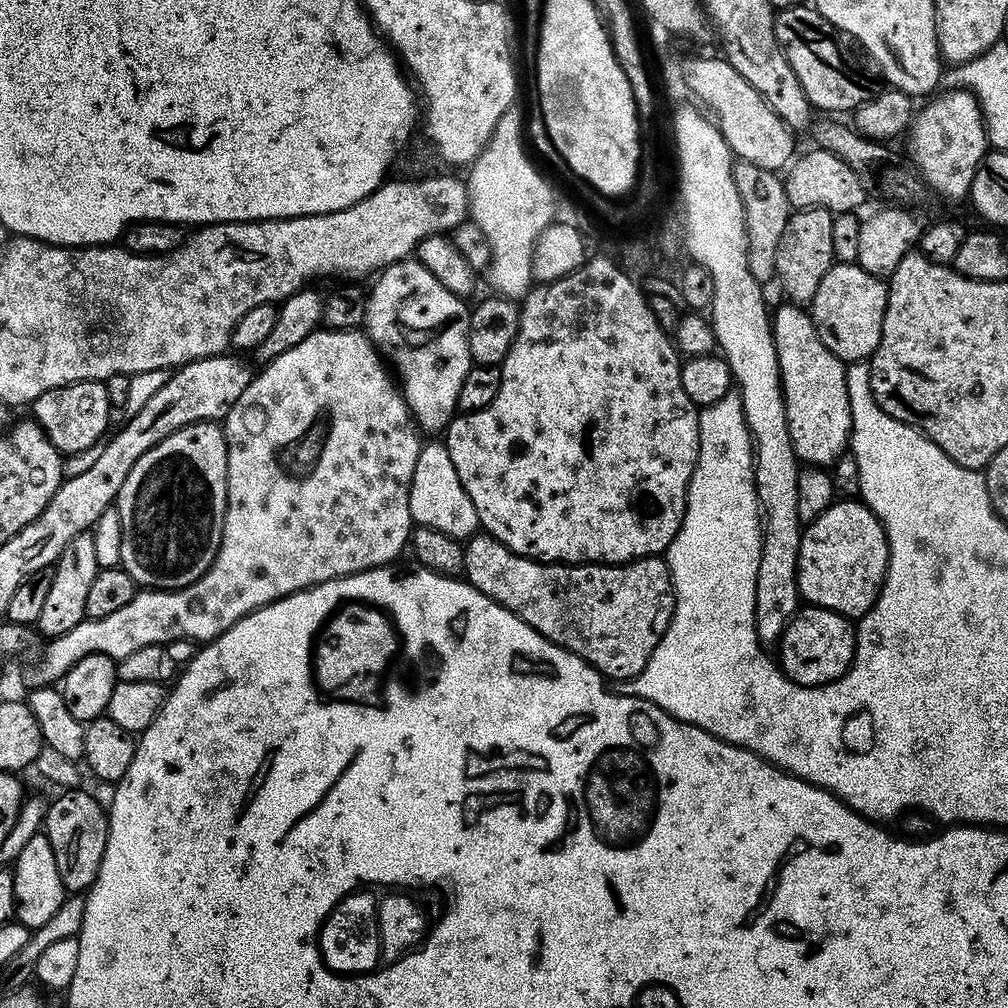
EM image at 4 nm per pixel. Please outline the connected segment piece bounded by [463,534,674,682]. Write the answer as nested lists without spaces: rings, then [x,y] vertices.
[[[477,534],[468,537],[464,544],[463,575],[467,583],[473,584],[495,604],[510,610],[522,622],[529,624],[539,636],[545,636],[551,644],[557,644],[559,648],[581,656],[590,667],[609,681],[635,680],[646,662],[650,662],[654,646],[658,646],[662,634],[672,621],[672,576],[668,572],[667,559],[660,556],[646,556],[627,564],[545,564],[543,560],[532,560],[510,551],[490,535]]]

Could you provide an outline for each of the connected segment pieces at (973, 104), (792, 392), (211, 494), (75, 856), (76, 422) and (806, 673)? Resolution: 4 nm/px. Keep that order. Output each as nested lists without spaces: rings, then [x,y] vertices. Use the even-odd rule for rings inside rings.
[[[959,86],[948,91],[952,92],[942,93],[943,91],[941,91],[939,94],[933,95],[927,101],[929,104],[921,112],[919,109],[913,115],[911,125],[906,133],[906,141],[908,140],[908,148],[912,151],[911,163],[919,172],[920,179],[924,181],[925,185],[931,191],[933,188],[938,195],[945,196],[948,200],[960,200],[963,196],[965,199],[971,193],[974,174],[978,170],[978,166],[984,161],[985,152],[989,151],[990,141],[988,129],[984,122],[984,112],[975,96]]]
[[[784,302],[780,309],[775,309],[772,321],[772,336],[776,340],[776,357],[778,358],[778,366],[780,367],[780,386],[784,390],[784,409],[786,410],[786,422],[790,430],[790,442],[794,446],[794,454],[796,459],[808,466],[831,466],[835,464],[839,456],[845,455],[846,449],[849,447],[852,439],[852,415],[850,414],[850,398],[848,397],[848,370],[845,361],[840,360],[826,346],[826,342],[822,342],[822,338],[818,338],[818,330],[814,326],[811,315],[803,307],[797,306],[791,302]]]
[[[203,420],[197,424],[182,426],[178,430],[174,430],[174,434],[170,434],[162,442],[158,442],[150,450],[146,450],[146,454],[142,454],[142,458],[138,458],[138,462],[134,462],[130,474],[126,474],[126,482],[122,482],[122,490],[118,490],[114,505],[122,526],[122,550],[120,551],[119,567],[123,568],[126,574],[130,574],[130,578],[141,589],[173,592],[176,588],[185,588],[198,582],[198,578],[202,578],[202,574],[206,574],[206,570],[216,557],[216,545],[220,539],[219,527],[224,519],[224,502],[228,499],[227,449],[228,443],[224,440],[223,427],[219,423]]]
[[[64,790],[60,797],[49,803],[44,813],[43,831],[54,850],[54,862],[58,862],[58,874],[65,889],[72,894],[84,894],[98,878],[102,858],[106,854],[108,841],[108,813],[85,790]]]
[[[83,380],[38,394],[38,398],[31,402],[30,411],[31,419],[44,431],[48,443],[53,444],[61,454],[69,454],[68,452],[84,452],[92,447],[95,449],[105,439],[108,415],[114,412],[114,405],[107,397],[105,381]]]
[[[804,606],[784,627],[778,647],[778,664],[784,675],[802,688],[817,688],[819,684],[834,683],[852,667],[852,656],[856,652],[856,634],[849,617],[839,616],[837,612],[825,608]]]

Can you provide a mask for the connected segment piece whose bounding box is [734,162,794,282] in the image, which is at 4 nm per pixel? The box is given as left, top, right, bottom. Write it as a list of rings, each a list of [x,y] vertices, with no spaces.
[[[740,162],[734,167],[734,180],[744,203],[750,274],[754,274],[758,281],[771,281],[776,274],[778,242],[782,242],[782,230],[786,230],[786,222],[794,209],[786,198],[783,179],[777,173],[762,170],[762,166]]]

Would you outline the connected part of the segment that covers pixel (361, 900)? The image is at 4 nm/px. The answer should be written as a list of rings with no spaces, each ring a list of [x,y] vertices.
[[[357,890],[344,897],[343,900],[334,905],[332,912],[324,919],[320,928],[318,943],[320,945],[320,956],[324,959],[325,966],[331,972],[341,974],[363,974],[373,971],[381,963],[380,957],[380,934],[379,934],[379,910],[380,905],[377,897],[372,897],[368,890]]]

